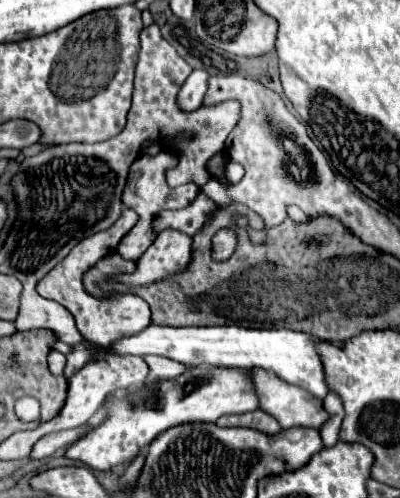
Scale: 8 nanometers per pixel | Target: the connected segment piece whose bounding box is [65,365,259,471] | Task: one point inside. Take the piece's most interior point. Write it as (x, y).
(205, 393)

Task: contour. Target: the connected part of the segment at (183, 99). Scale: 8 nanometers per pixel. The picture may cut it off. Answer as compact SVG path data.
M195 69L179 91L179 107L189 109L189 111L199 109L203 105L207 81L209 81L209 73L203 69Z

